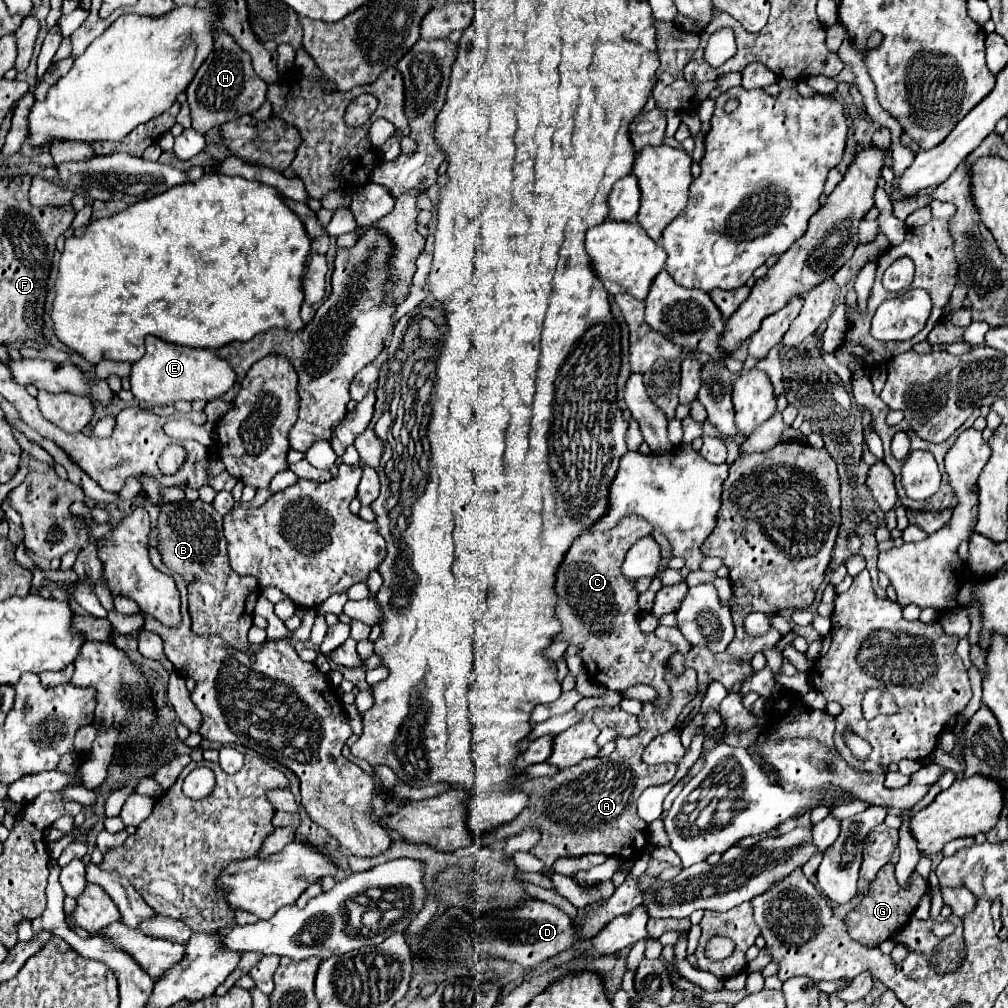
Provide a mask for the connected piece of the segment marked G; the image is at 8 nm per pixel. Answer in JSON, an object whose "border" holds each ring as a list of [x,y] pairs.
{"border":[[[893,863],[883,865],[883,869],[877,873],[877,879],[871,883],[869,893],[863,897],[861,905],[845,917],[849,937],[867,947],[877,947],[881,941],[891,939],[911,919],[919,899],[927,891],[927,885],[929,885],[929,881],[925,877],[921,877],[917,871],[913,871],[909,885],[901,887],[895,877],[895,865]]]}

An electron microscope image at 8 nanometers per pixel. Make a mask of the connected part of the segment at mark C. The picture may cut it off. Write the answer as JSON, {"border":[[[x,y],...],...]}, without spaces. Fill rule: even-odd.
{"border":[[[629,517],[623,519],[619,529],[611,529],[611,533],[583,533],[571,543],[555,573],[555,615],[561,621],[561,633],[553,641],[581,647],[579,657],[585,661],[587,675],[601,687],[621,693],[637,683],[651,685],[657,691],[657,699],[652,704],[655,709],[665,711],[671,701],[671,689],[665,681],[665,661],[677,649],[661,641],[655,633],[643,633],[639,629],[641,611],[637,607],[637,593],[633,583],[619,575],[623,553],[651,531],[647,521]]]}

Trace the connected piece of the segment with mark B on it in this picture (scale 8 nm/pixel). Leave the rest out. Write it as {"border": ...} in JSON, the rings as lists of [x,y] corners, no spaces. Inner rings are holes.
{"border":[[[201,499],[159,503],[157,539],[163,563],[187,579],[193,633],[219,635],[229,647],[253,655],[247,631],[253,625],[253,607],[259,597],[259,587],[255,577],[241,577],[231,569],[227,539],[223,535],[223,517],[211,503],[203,503]]]}

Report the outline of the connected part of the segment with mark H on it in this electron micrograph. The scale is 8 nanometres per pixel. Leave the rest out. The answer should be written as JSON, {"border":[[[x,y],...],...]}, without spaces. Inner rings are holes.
{"border":[[[217,29],[215,53],[207,57],[207,61],[201,65],[195,79],[185,91],[187,103],[191,107],[193,129],[205,135],[213,127],[233,121],[245,113],[255,113],[265,103],[265,93],[267,93],[267,83],[255,73],[251,57],[235,43],[235,39],[229,33]]]}

